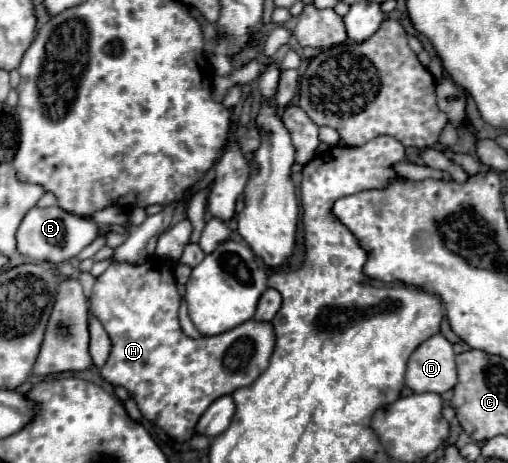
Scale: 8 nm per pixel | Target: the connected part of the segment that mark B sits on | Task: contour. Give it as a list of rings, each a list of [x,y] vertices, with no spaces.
[[[52,205],[52,207],[32,207],[26,213],[26,217],[16,233],[16,239],[18,239],[18,251],[22,255],[26,255],[34,261],[56,265],[56,263],[76,257],[98,235],[100,235],[100,225],[92,217],[74,215],[74,213],[64,211],[58,205]]]

